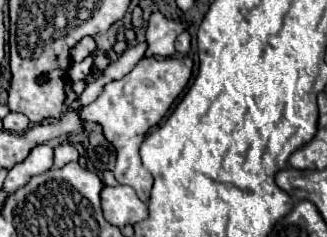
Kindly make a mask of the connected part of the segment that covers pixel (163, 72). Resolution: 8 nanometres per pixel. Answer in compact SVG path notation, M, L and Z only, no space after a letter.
M168 57L168 59L142 59L138 65L122 79L112 81L104 87L100 97L86 105L80 113L82 121L94 121L100 123L104 129L104 137L114 145L116 149L116 167L114 177L122 185L130 185L140 201L148 201L150 189L152 189L152 175L142 167L140 163L140 143L144 141L144 135L168 113L176 97L184 91L192 77L192 59L190 57Z

